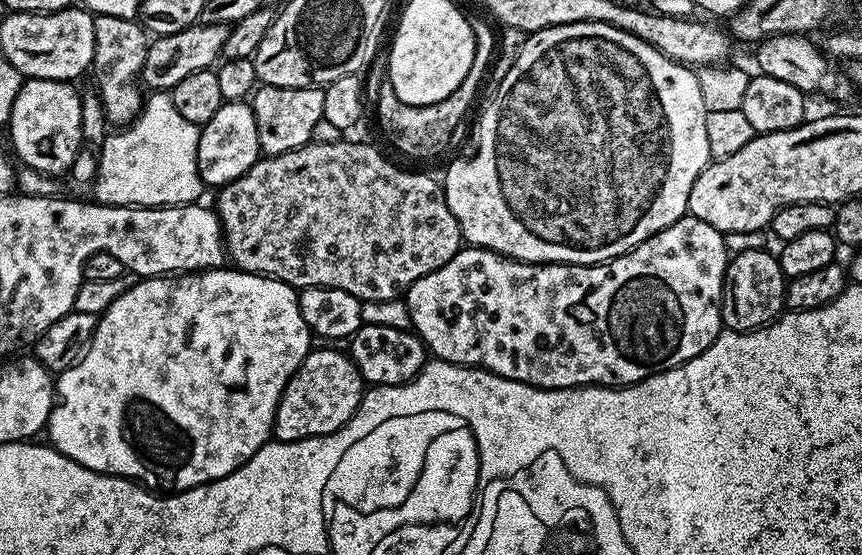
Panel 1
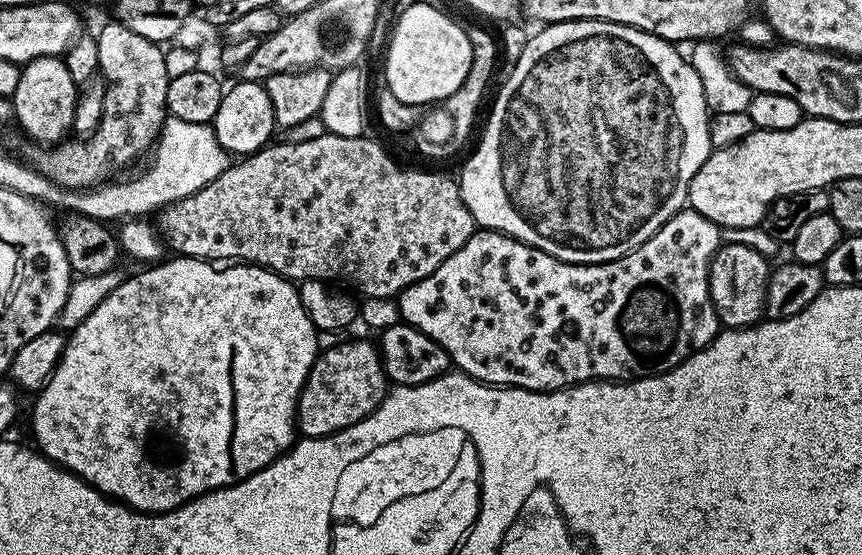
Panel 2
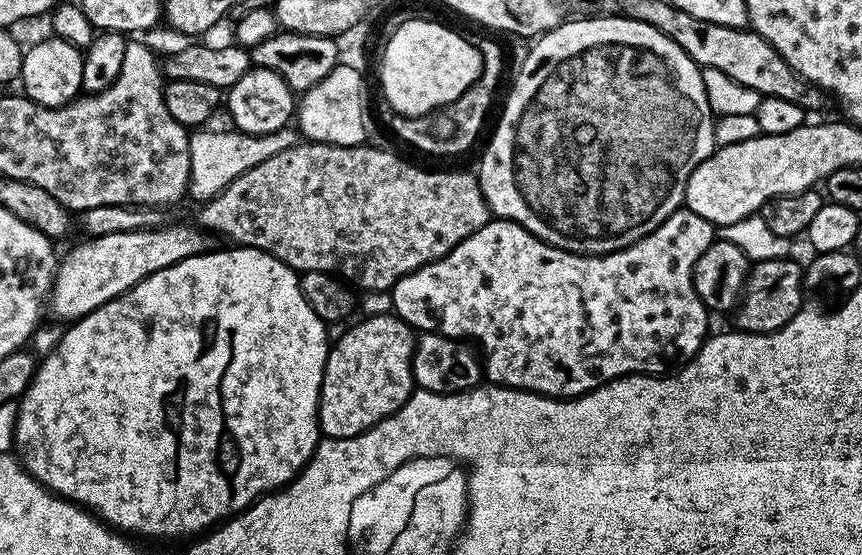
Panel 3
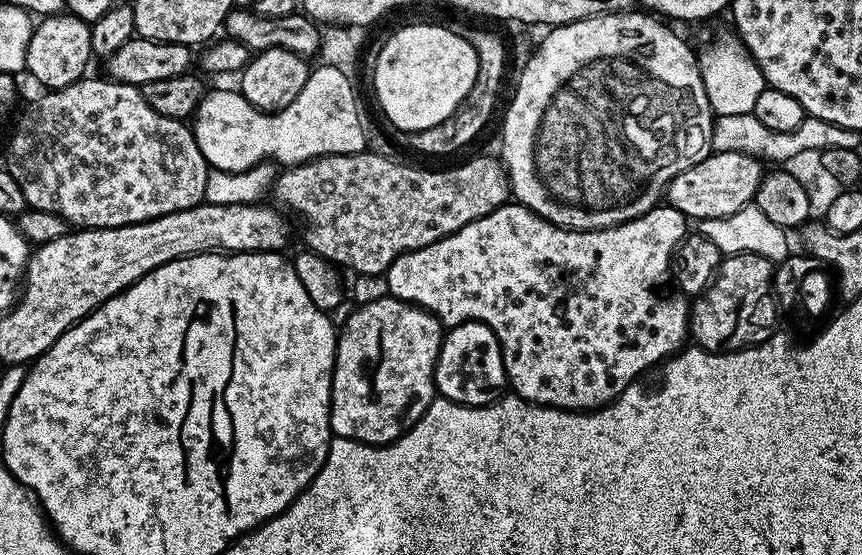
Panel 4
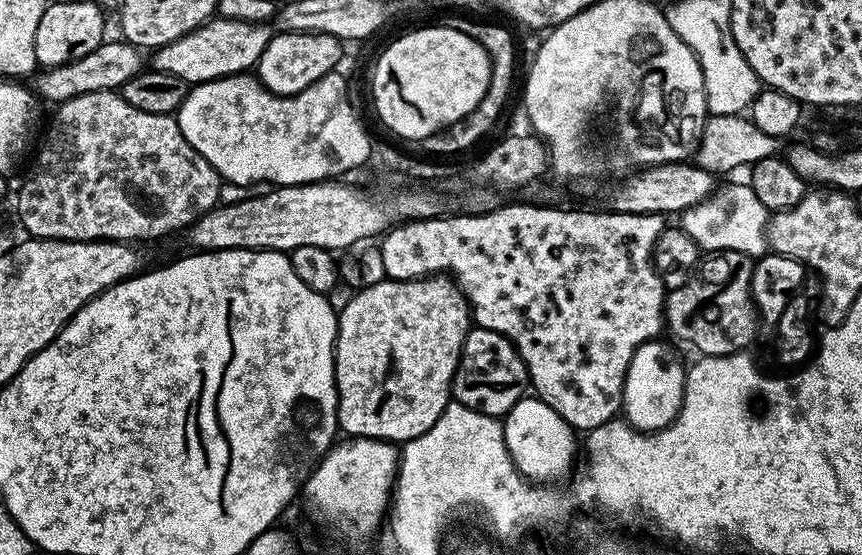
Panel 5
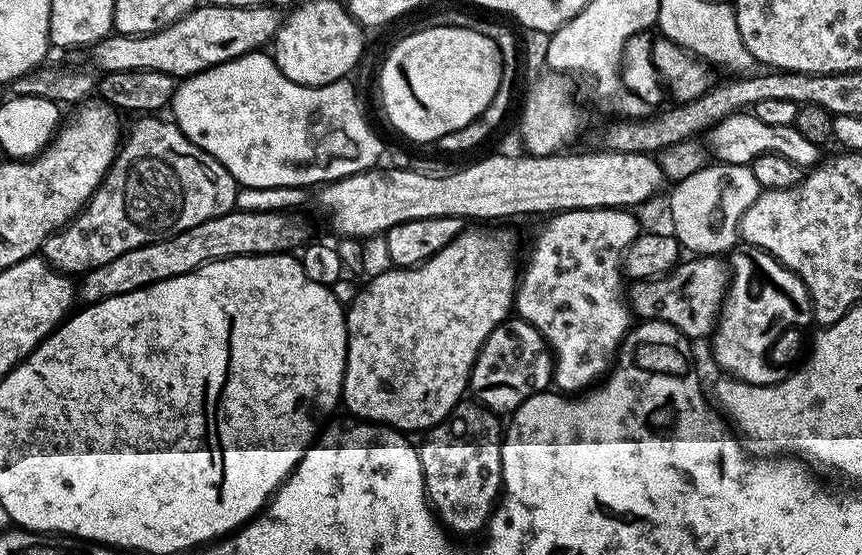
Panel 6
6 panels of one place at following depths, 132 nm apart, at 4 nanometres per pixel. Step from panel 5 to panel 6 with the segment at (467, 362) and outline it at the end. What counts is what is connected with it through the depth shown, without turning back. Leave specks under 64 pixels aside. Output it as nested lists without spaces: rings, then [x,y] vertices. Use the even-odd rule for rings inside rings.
[[[512,318],[507,321],[506,326],[495,328],[481,346],[468,376],[468,392],[471,399],[490,411],[511,414],[523,400],[545,391],[553,383],[553,367],[554,357],[544,336],[525,320]]]

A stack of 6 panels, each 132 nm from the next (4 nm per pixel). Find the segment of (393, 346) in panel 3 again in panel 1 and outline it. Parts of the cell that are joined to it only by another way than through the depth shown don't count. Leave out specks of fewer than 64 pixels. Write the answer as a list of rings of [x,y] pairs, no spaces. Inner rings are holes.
[[[339,347],[309,351],[299,370],[288,380],[276,407],[274,436],[278,440],[305,440],[311,436],[328,436],[336,432],[358,410],[366,391],[364,379],[351,355],[339,352]]]

